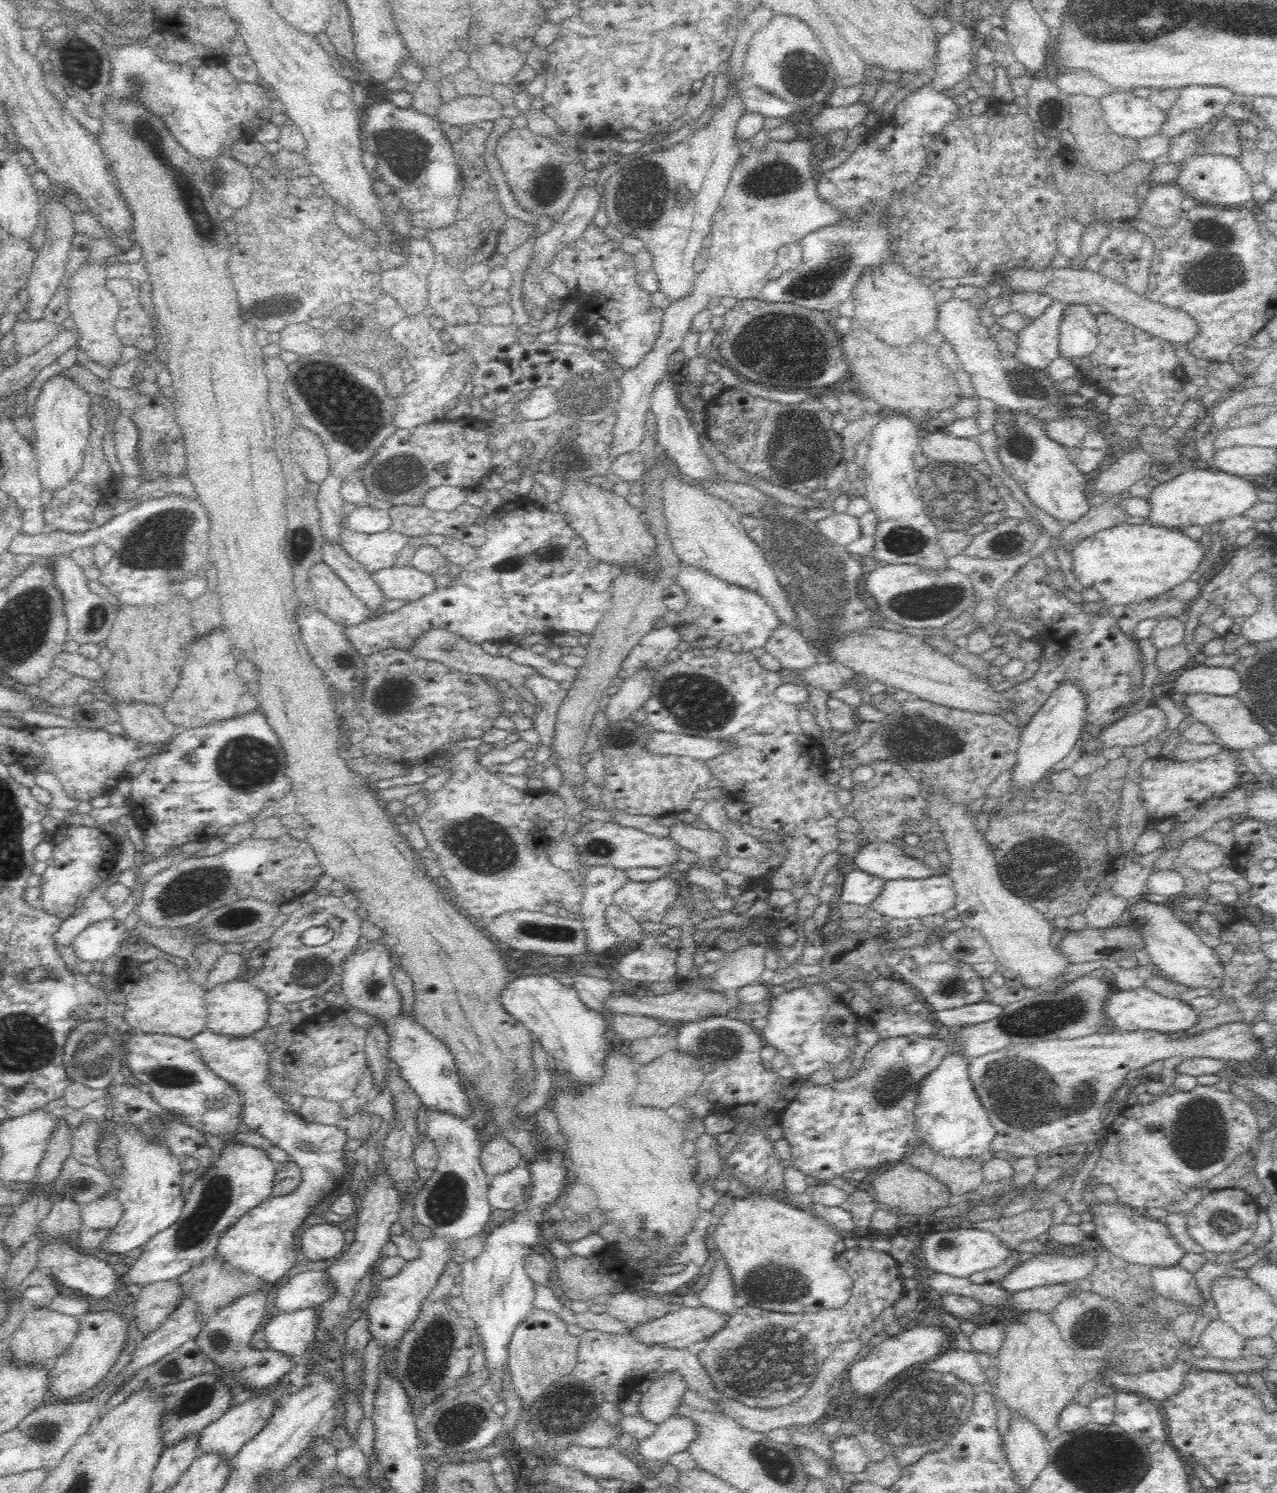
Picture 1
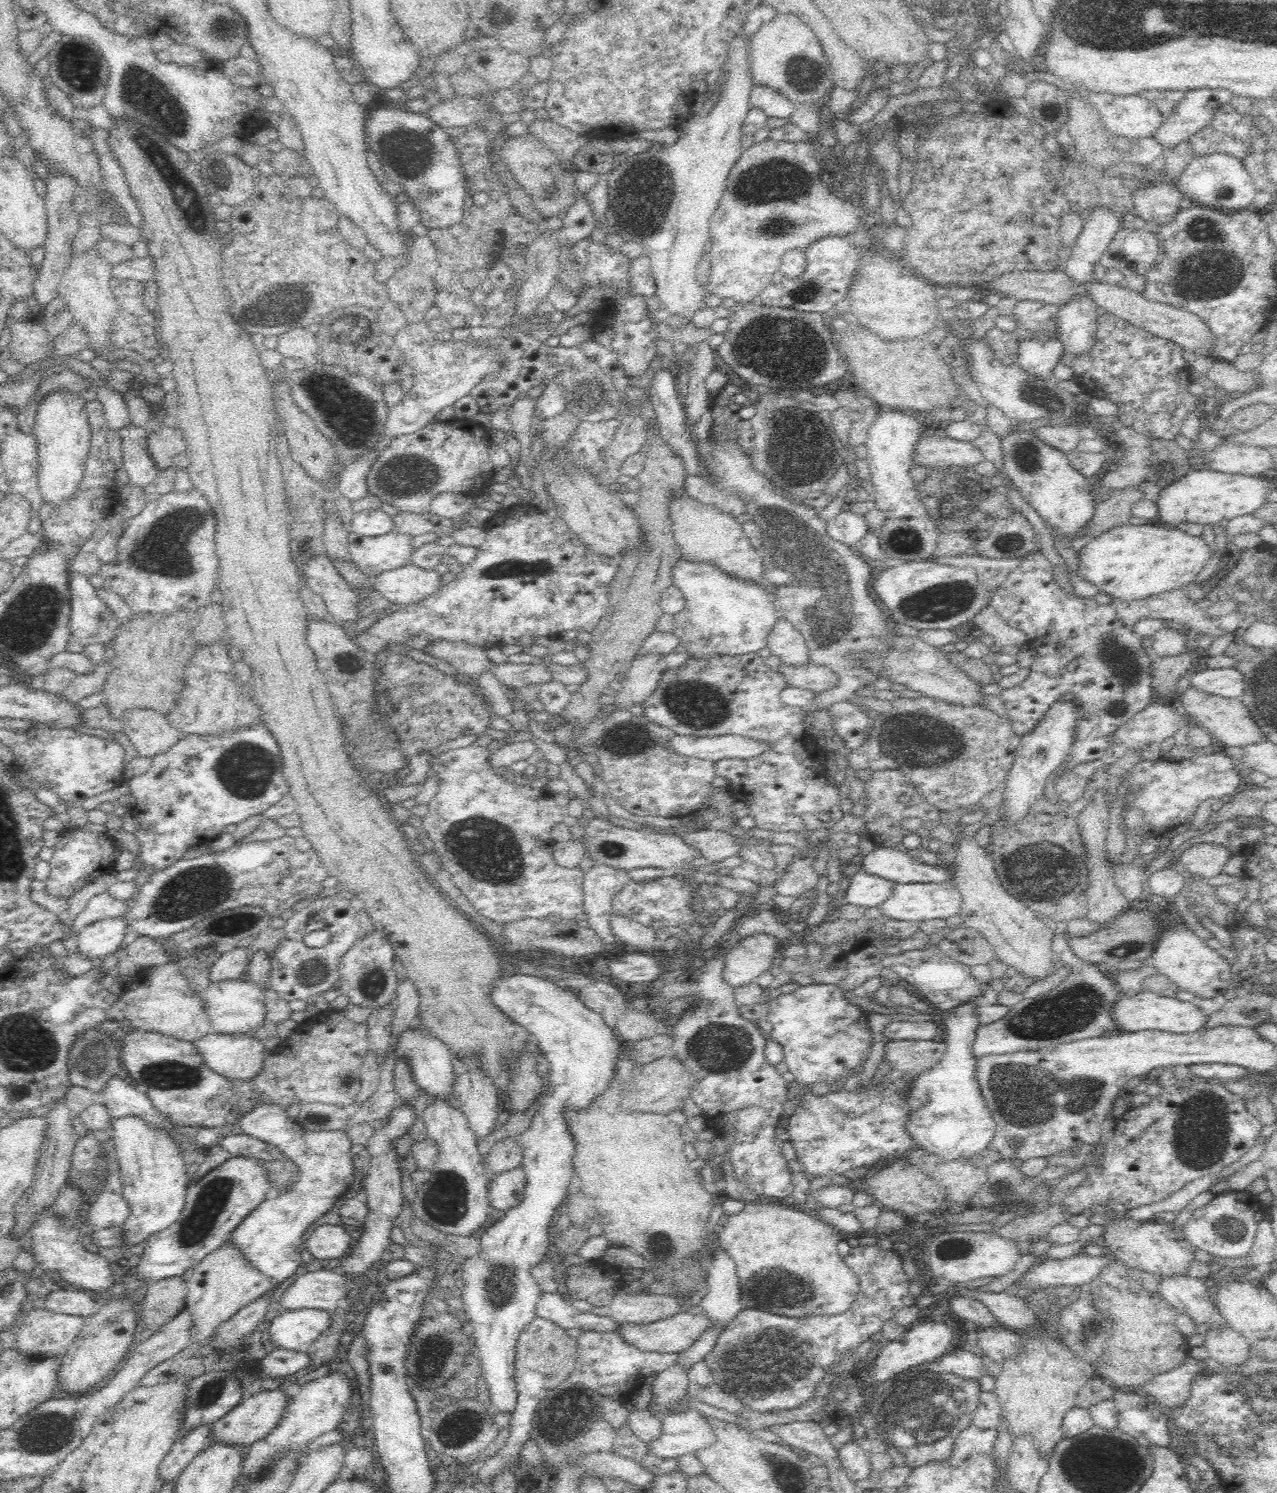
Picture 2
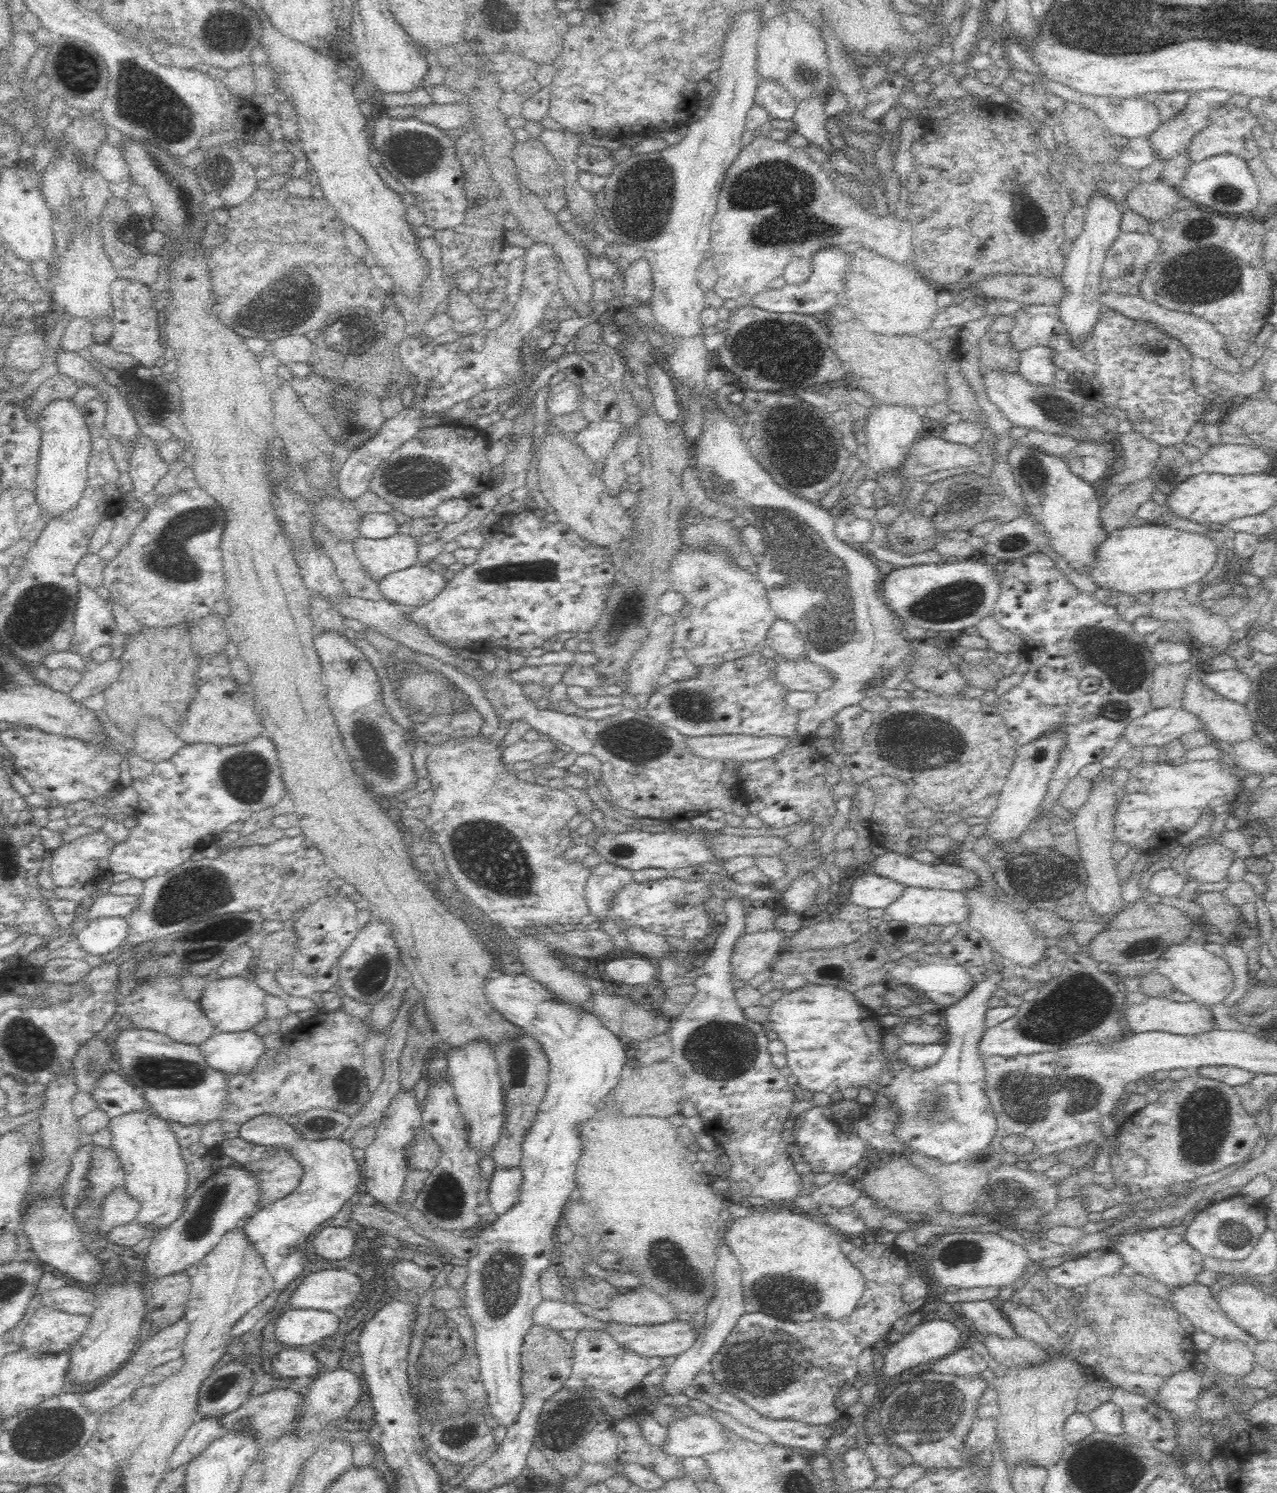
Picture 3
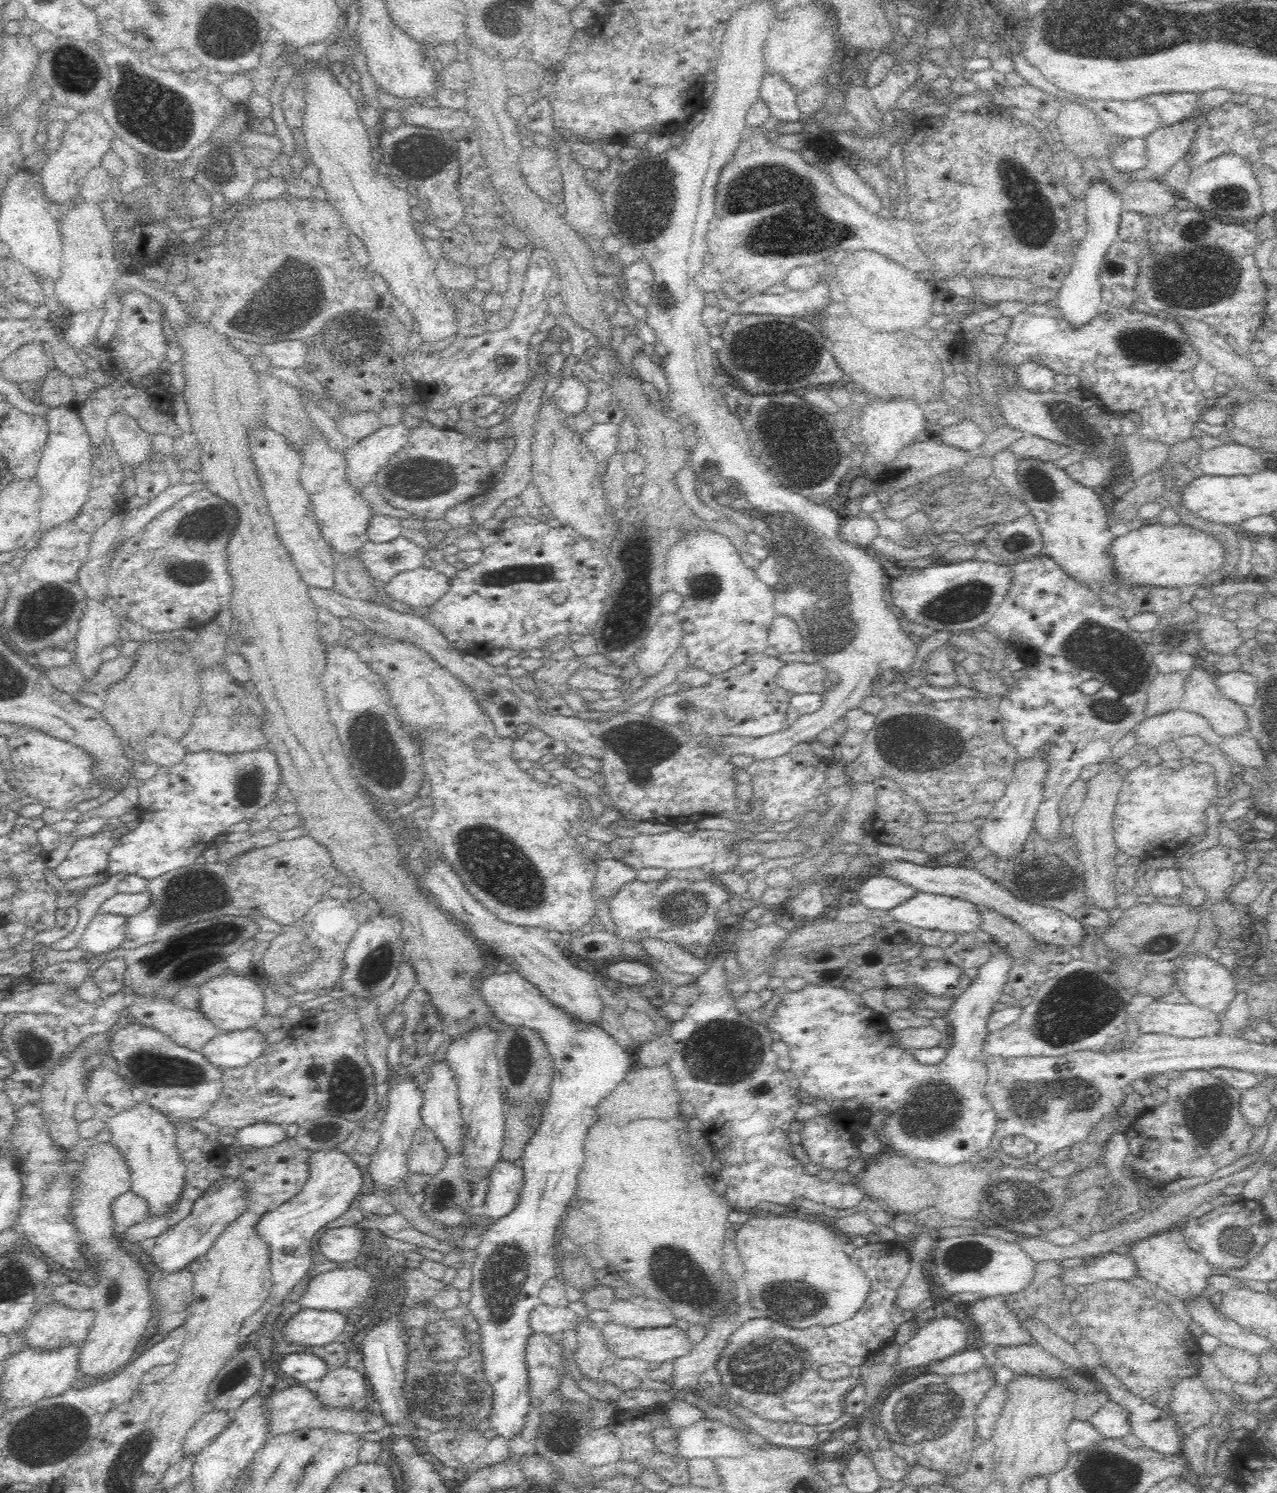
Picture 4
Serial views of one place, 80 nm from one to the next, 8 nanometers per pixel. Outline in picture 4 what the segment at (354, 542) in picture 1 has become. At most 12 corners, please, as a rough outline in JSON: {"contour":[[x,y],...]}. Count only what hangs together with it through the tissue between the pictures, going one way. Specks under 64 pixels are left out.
{"contour":[[402,536],[368,542],[359,558],[386,585],[428,564],[425,550]]}

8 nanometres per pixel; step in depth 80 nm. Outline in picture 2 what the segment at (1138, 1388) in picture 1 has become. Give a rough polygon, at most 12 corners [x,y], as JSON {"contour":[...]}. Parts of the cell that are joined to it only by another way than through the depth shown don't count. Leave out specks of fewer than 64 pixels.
{"contour":[[1188,1355],[1158,1375],[1142,1392],[1173,1413],[1188,1402],[1200,1377]]}

